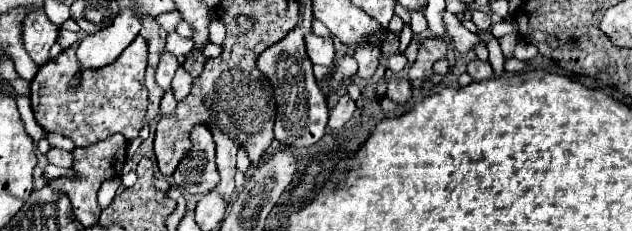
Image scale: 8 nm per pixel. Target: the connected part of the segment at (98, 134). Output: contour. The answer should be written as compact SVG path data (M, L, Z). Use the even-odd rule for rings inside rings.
M137 36L133 44L111 66L103 66L103 70L81 70L81 86L73 88L71 82L79 74L79 64L75 62L75 50L63 50L55 60L43 64L31 82L33 114L41 124L41 128L71 138L75 146L91 146L95 142L109 138L115 132L123 134L127 140L133 140L139 136L147 112L147 90L143 84L145 68L147 68L147 40L143 36Z

